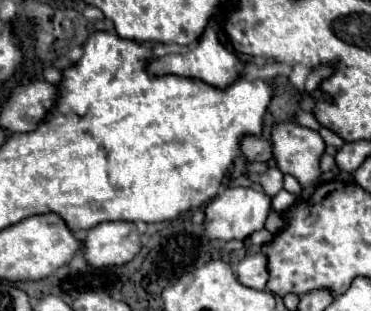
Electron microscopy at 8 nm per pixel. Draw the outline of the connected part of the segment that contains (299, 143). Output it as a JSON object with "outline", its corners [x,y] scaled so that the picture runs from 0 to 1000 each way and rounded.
{"outline":[[[741,395],[730,415],[736,511],[757,556],[779,556],[811,582],[811,595],[860,595],[860,505],[876,479],[854,421],[795,402]]]}

